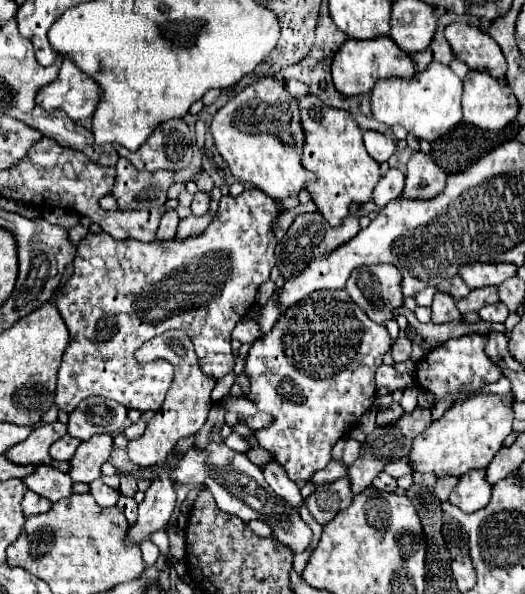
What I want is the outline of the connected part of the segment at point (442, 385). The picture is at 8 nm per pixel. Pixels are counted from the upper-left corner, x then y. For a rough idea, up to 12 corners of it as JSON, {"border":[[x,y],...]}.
{"border":[[486,334],[450,338],[416,370],[436,400],[502,378]]}

